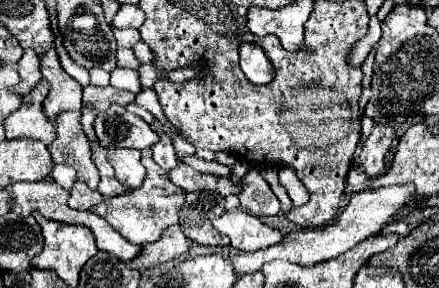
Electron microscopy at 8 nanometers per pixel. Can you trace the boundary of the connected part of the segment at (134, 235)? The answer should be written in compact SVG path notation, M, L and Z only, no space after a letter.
M151 149L141 151L141 163L147 169L147 175L145 175L145 181L141 187L131 189L123 195L105 199L101 205L95 207L97 215L105 217L105 221L109 221L109 225L113 225L113 229L117 229L127 241L131 241L135 245L157 241L167 227L179 223L179 207L185 201L185 191L181 187L177 187L169 179L169 175L153 161Z

